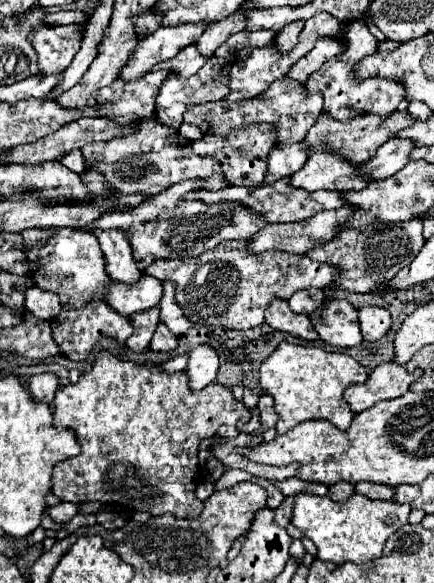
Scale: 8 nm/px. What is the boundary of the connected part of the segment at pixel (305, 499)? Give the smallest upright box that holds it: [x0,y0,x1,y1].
[293,492,411,564]

